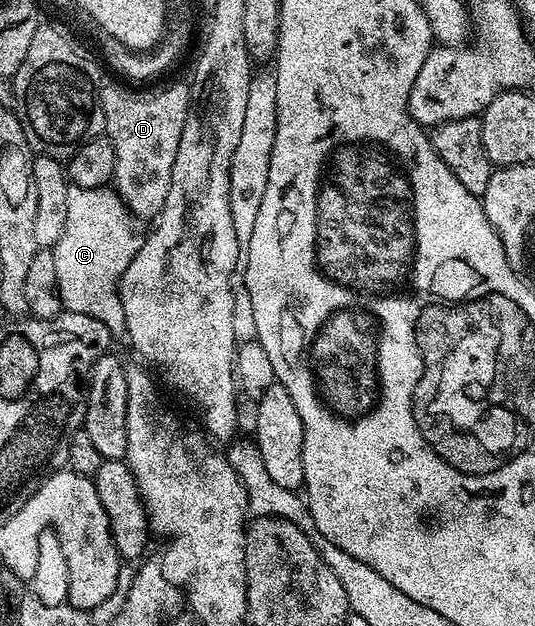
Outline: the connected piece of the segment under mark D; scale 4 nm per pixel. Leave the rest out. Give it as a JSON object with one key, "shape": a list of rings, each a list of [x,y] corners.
{"shape":[[[172,82],[169,86],[160,86],[157,90],[148,90],[152,88],[132,88],[136,90],[127,90],[124,86],[103,86],[99,87],[100,103],[104,113],[104,134],[114,144],[114,156],[116,157],[116,167],[114,168],[114,189],[121,200],[124,201],[125,208],[132,215],[133,219],[140,218],[155,219],[160,213],[160,209],[166,204],[166,192],[170,192],[170,172],[174,168],[174,156],[178,156],[178,140],[182,140],[182,128],[186,124],[188,108],[192,105],[192,91],[189,83]]]}

